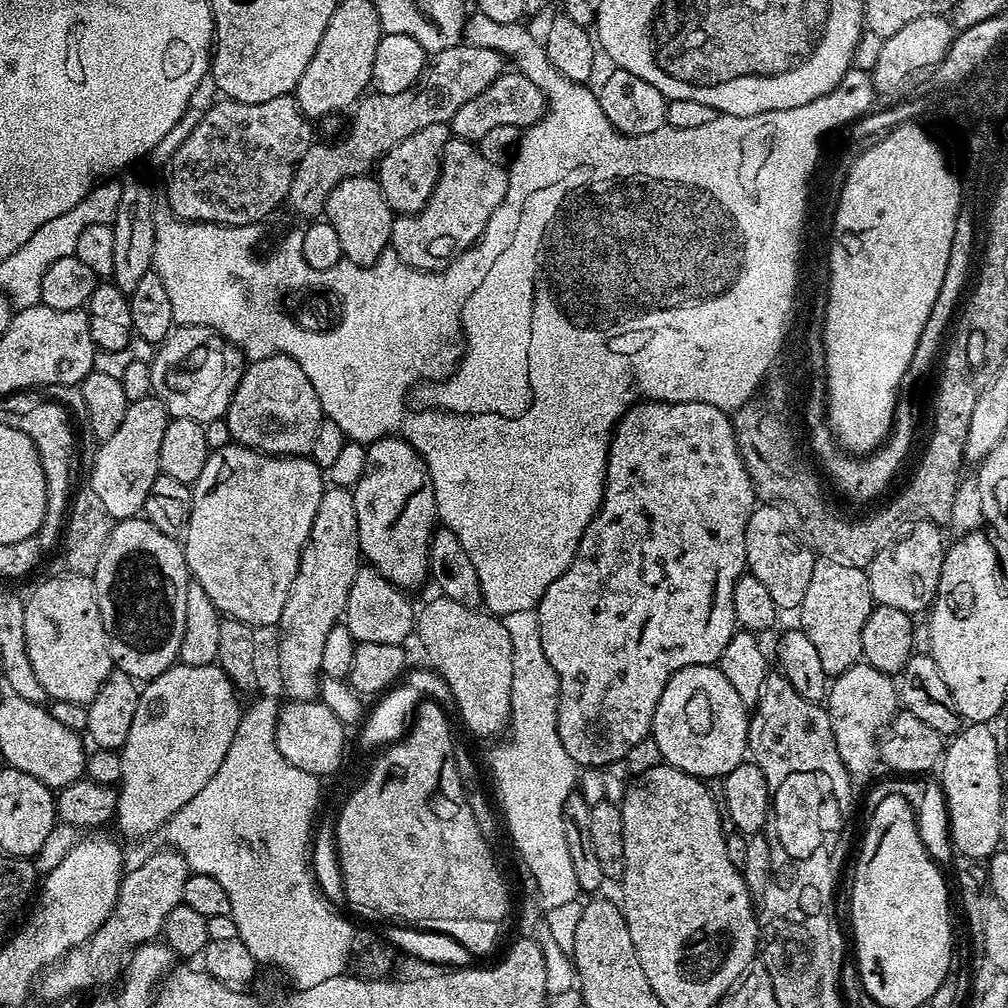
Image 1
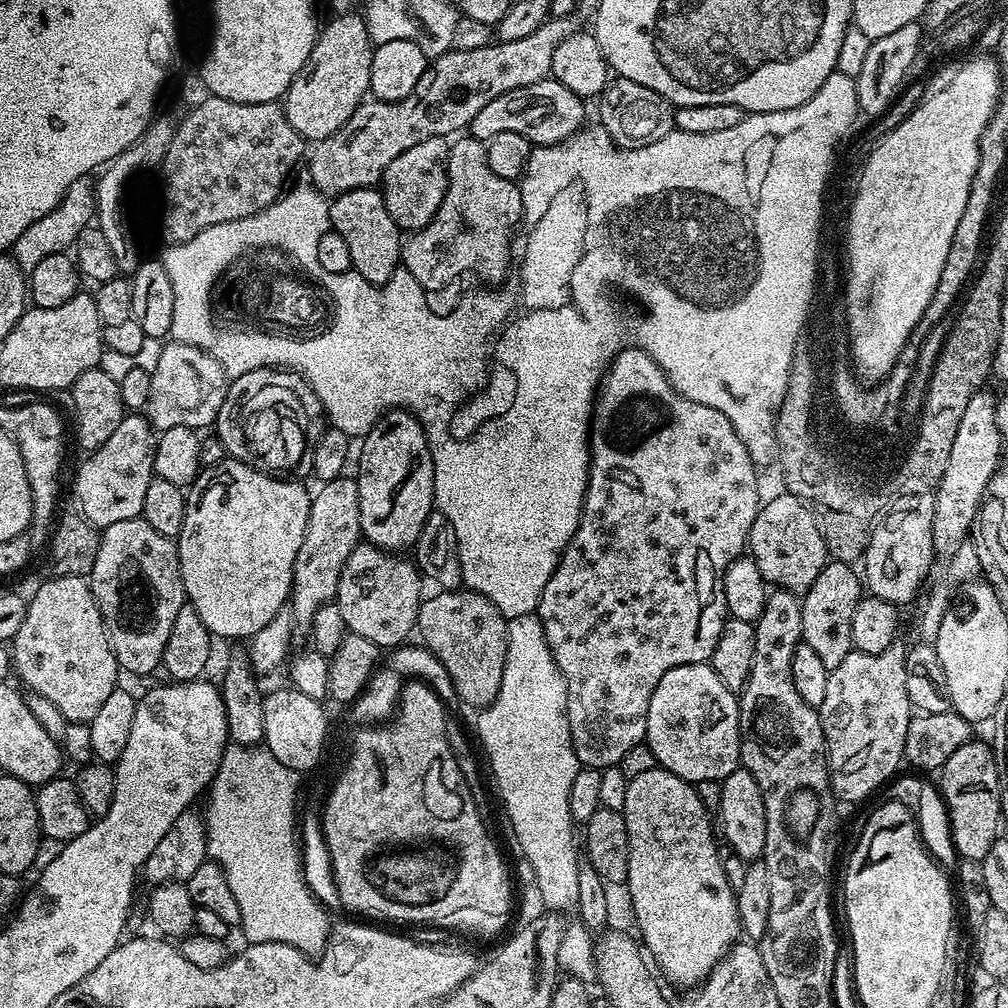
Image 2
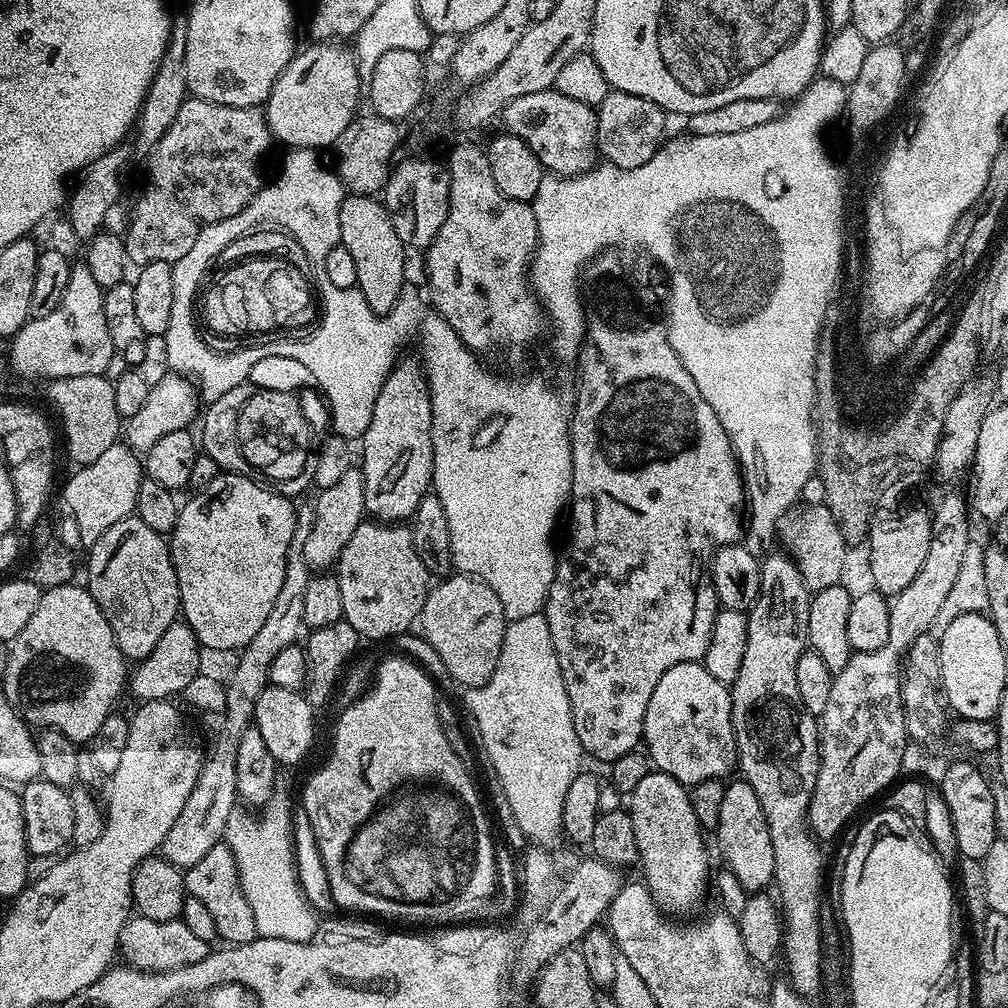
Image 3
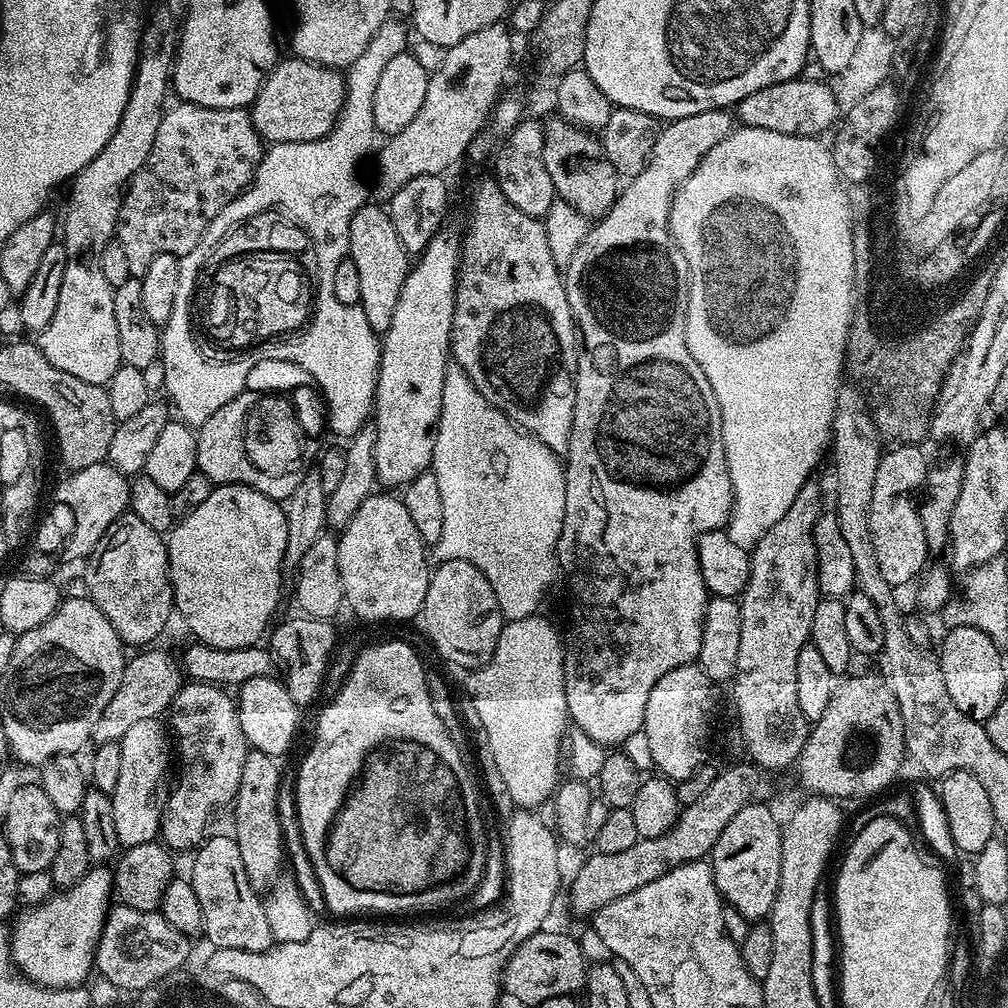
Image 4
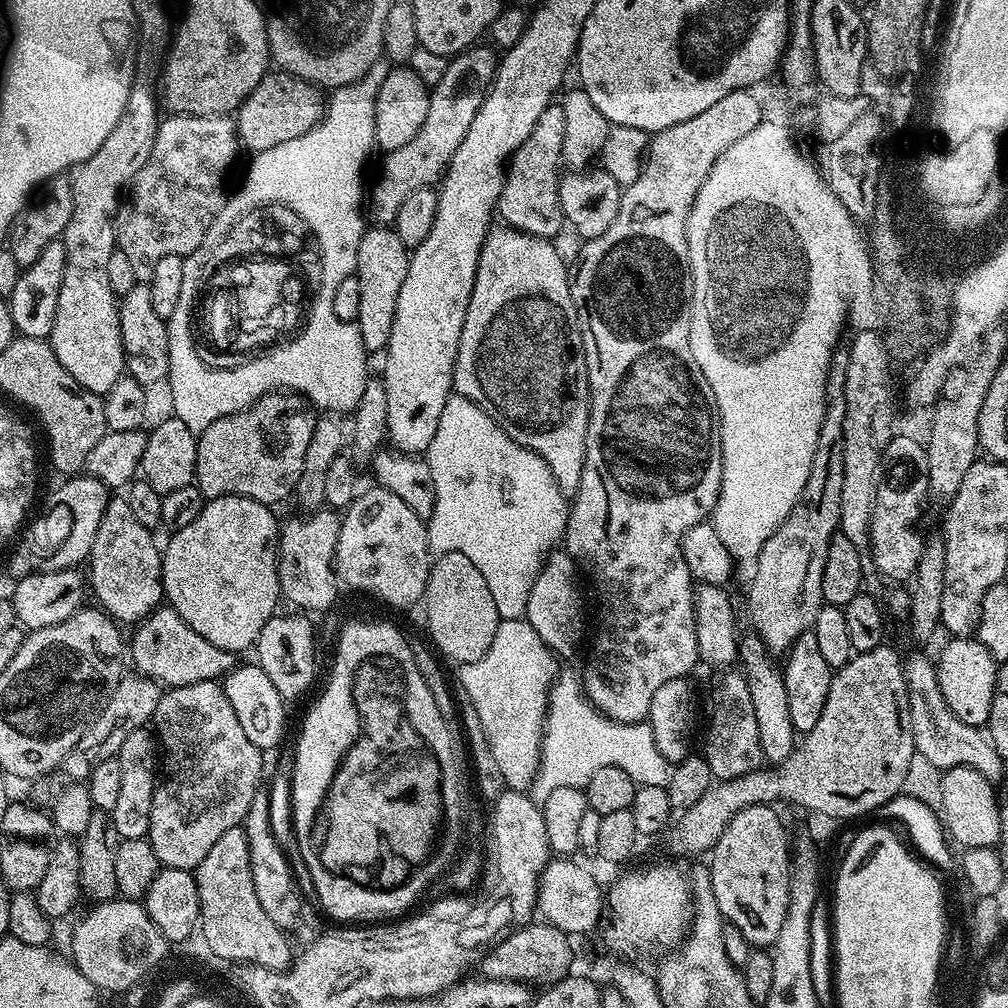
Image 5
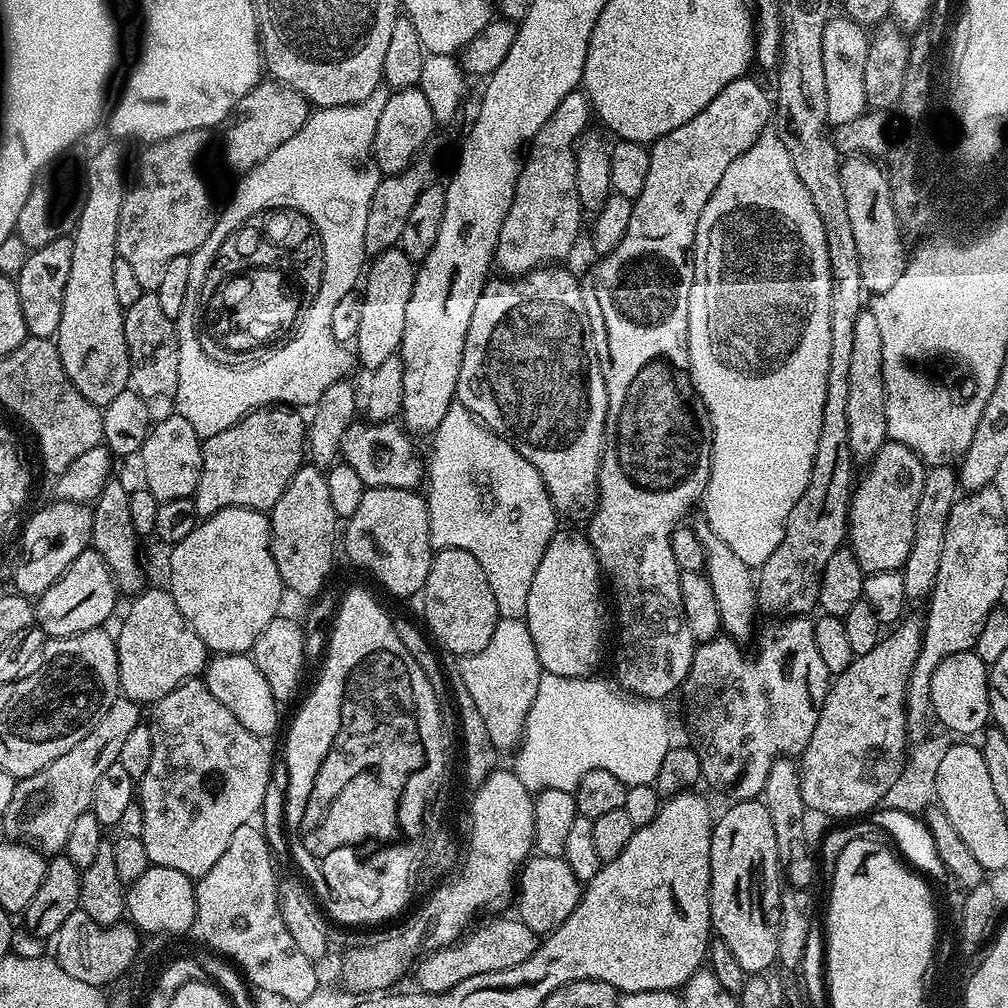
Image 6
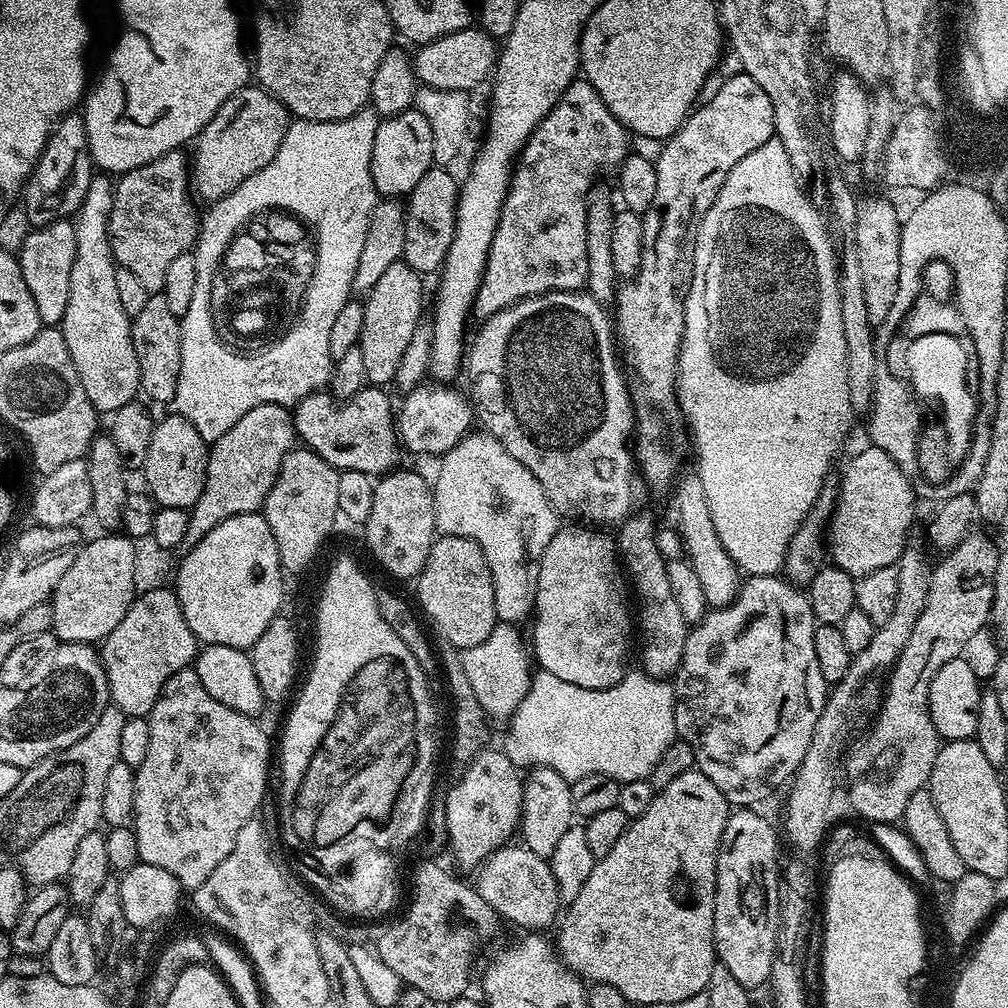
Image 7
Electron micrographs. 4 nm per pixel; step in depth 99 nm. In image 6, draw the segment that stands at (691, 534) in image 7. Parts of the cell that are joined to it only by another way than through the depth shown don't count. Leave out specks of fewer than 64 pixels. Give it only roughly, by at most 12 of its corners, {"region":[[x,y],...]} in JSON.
{"region":[[692,527],[717,599],[721,631],[745,643],[758,613],[753,569],[714,534]]}

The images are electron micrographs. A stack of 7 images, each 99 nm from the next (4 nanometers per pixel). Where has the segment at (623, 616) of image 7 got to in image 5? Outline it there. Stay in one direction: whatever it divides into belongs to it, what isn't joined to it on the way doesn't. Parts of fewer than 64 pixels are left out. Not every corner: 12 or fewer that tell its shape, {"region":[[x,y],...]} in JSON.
{"region":[[563,550],[540,567],[524,616],[557,657],[584,636],[578,569]]}

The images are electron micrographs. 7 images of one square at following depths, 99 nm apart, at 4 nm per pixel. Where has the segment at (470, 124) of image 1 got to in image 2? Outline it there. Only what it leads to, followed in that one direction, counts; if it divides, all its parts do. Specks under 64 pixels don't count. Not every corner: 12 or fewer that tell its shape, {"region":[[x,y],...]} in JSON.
{"region":[[545,78],[474,114],[471,135],[533,146],[581,131],[585,101]]}

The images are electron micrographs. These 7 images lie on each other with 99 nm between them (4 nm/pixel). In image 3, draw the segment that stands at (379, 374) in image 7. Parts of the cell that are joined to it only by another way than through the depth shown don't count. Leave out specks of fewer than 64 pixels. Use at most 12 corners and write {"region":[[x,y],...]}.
{"region":[[345,195],[334,220],[356,287],[376,316],[394,310],[404,243],[376,196]]}

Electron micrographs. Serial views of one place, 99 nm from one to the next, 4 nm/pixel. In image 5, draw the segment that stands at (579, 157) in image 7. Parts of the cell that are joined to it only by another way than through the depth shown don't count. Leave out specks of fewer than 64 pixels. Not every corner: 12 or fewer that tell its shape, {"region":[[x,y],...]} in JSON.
{"region":[[559,103],[534,122],[508,162],[498,216],[556,238],[562,134]]}

